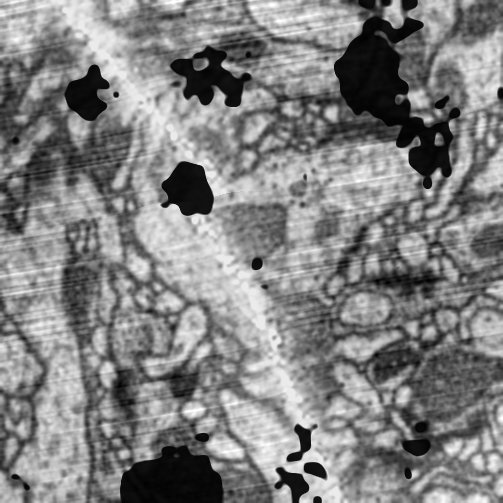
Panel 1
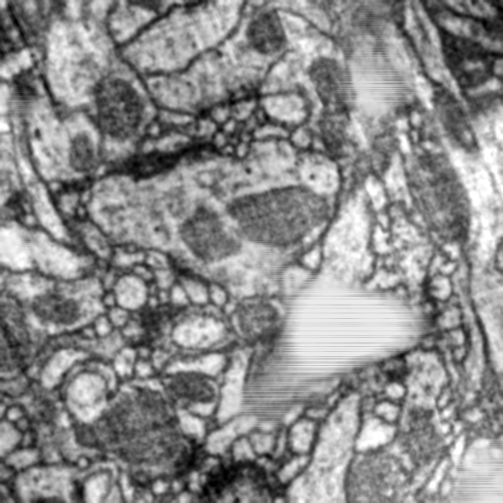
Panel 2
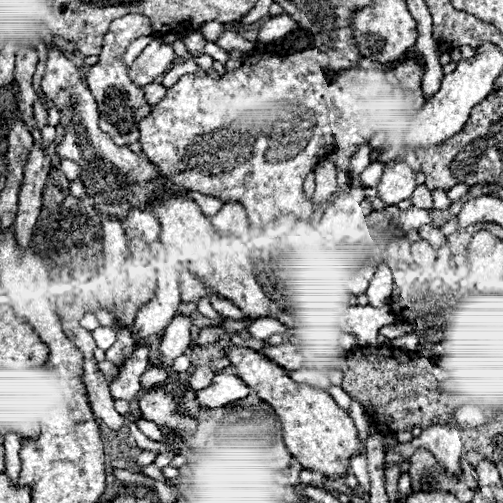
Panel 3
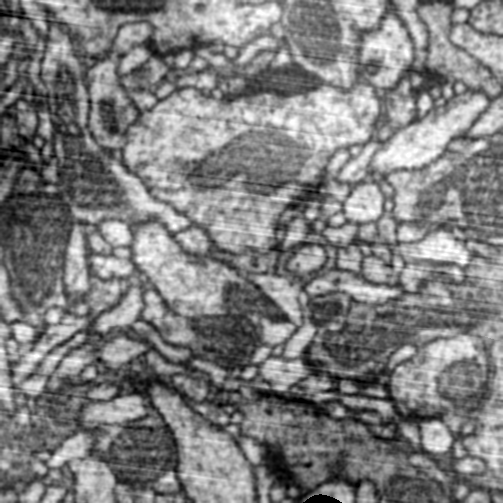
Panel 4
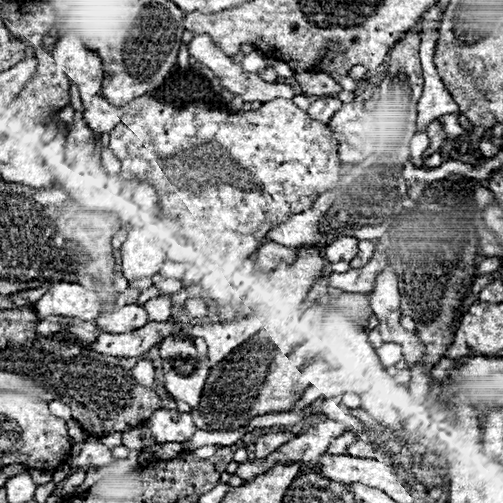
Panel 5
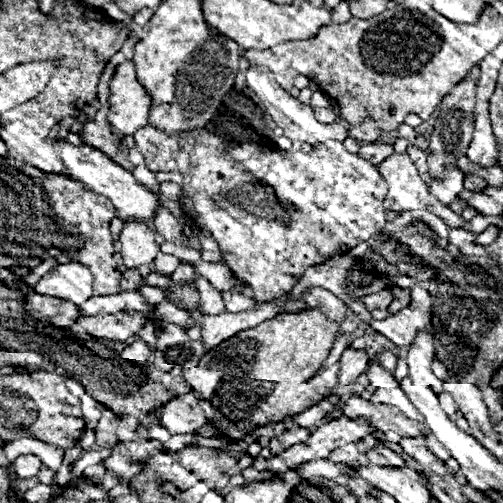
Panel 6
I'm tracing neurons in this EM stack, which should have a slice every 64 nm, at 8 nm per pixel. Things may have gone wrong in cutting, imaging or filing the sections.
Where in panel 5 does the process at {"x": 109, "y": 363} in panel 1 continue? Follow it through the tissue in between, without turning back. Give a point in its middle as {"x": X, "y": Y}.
{"x": 390, "y": 354}

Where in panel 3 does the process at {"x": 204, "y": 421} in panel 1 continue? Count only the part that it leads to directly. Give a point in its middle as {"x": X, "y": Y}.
{"x": 203, "y": 375}

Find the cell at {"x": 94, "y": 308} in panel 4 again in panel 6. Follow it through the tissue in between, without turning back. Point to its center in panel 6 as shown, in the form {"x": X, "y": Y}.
{"x": 389, "y": 358}

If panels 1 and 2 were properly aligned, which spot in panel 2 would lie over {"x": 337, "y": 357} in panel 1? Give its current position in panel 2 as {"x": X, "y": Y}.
{"x": 239, "y": 364}

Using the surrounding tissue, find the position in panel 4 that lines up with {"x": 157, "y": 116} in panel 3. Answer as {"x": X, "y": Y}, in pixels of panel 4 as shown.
{"x": 146, "y": 125}

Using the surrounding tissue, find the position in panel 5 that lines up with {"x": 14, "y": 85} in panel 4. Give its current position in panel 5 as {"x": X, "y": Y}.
{"x": 449, "y": 98}

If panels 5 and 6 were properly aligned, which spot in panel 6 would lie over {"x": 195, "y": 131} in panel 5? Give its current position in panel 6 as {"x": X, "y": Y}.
{"x": 243, "y": 165}

